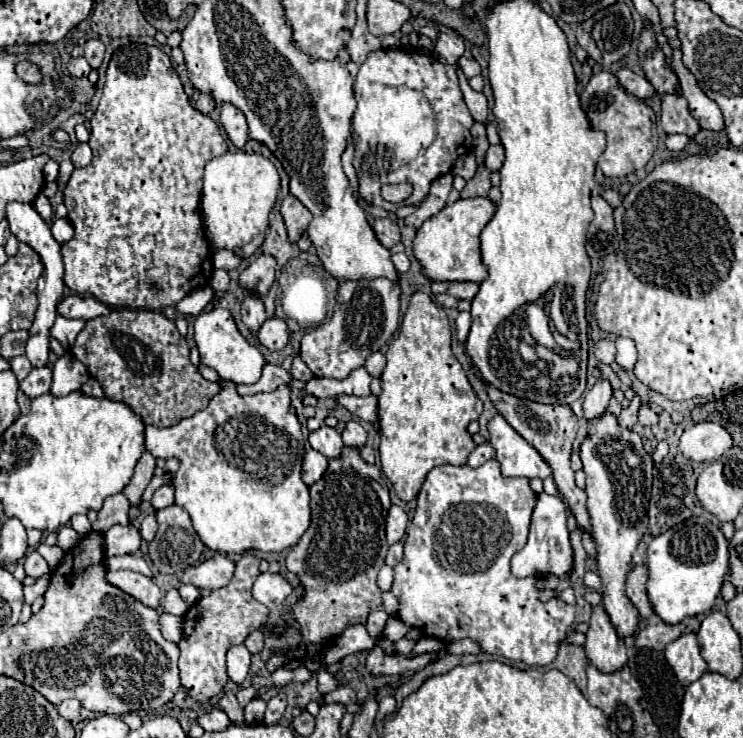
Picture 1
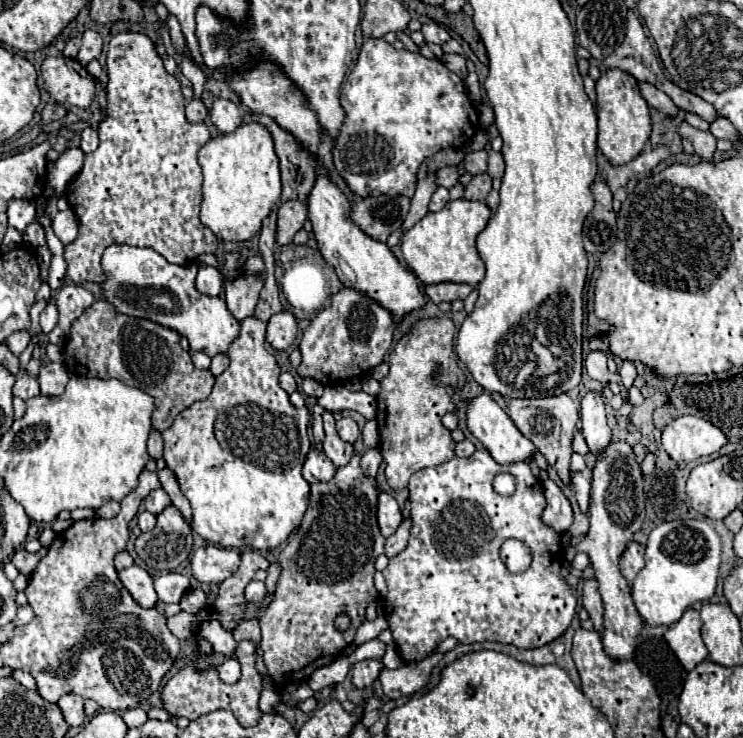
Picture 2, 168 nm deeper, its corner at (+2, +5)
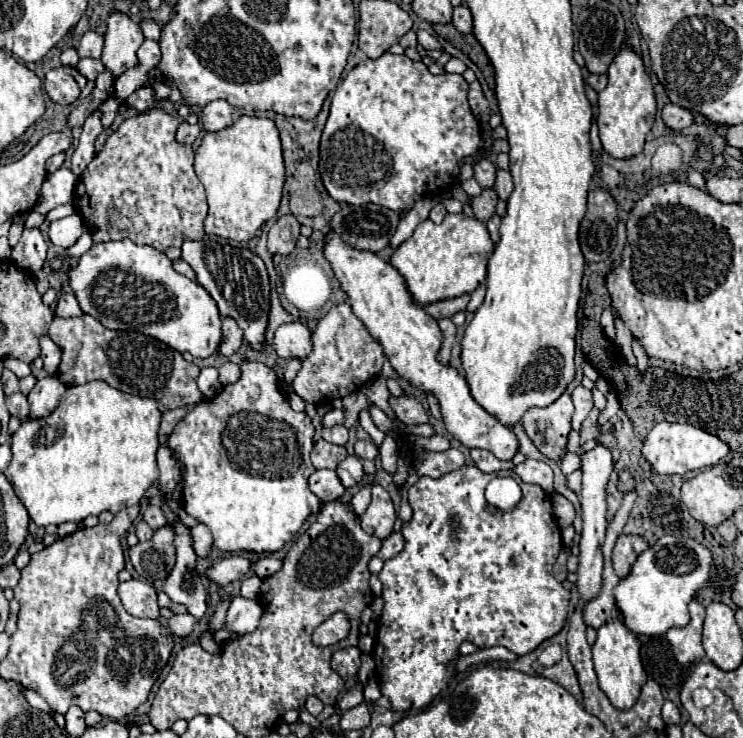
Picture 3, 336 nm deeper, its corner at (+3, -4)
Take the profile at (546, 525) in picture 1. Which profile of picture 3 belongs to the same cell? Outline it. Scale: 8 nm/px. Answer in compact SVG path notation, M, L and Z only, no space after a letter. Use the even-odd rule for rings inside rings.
M553 494L553 514L557 516L557 522L561 528L569 526L575 518L575 510L573 510L571 502L567 498L563 498L561 494Z

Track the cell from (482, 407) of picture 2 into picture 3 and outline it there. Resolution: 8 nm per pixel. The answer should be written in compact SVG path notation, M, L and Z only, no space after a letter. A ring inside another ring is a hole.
M333 232L327 236L325 256L331 262L341 288L349 296L353 314L383 346L383 352L395 372L413 388L439 400L441 416L449 434L467 448L483 448L493 452L499 460L511 460L519 446L515 434L473 400L465 378L455 368L437 360L439 348L443 344L443 334L437 326L437 320L433 320L421 306L411 300L403 276L377 254L355 250Z

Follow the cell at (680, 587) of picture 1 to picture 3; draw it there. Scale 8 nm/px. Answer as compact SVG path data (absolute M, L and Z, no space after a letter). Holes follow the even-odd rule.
M663 536L663 538L659 538L655 542L655 546L649 546L641 556L637 556L629 576L621 578L619 584L613 588L615 608L623 616L623 624L633 634L645 634L645 636L659 636L659 634L665 634L669 628L687 626L689 624L687 604L693 600L693 596L709 580L709 570L711 570L711 552L705 546L701 546L699 542L695 542L687 536Z

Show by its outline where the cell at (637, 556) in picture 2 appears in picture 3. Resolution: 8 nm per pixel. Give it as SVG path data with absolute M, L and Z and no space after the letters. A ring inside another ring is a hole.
M621 534L615 542L611 560L613 560L613 568L617 572L619 578L625 578L633 566L633 562L637 560L637 556L647 550L649 544L643 536L637 534Z

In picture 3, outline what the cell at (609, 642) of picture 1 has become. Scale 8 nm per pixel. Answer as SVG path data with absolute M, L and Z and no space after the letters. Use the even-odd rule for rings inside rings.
M597 444L591 452L587 452L581 458L581 468L583 468L583 486L581 486L581 518L583 518L583 532L581 532L581 542L579 542L579 568L577 568L577 588L581 594L583 602L589 602L591 598L595 598L601 590L601 574L603 574L603 554L601 554L601 546L605 540L605 528L607 528L607 520L605 520L605 512L607 512L607 480L609 474L613 470L613 458L607 446Z

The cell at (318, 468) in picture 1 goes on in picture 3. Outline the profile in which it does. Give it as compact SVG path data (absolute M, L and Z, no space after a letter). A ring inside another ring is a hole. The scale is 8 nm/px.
M315 470L309 478L309 488L323 502L339 500L345 492L345 486L333 470Z

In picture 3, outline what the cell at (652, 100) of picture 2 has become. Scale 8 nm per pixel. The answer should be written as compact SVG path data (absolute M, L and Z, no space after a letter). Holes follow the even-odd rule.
M667 104L663 108L663 122L673 130L673 132L681 132L683 128L691 126L695 122L695 116L691 110L685 110L681 106L675 104Z

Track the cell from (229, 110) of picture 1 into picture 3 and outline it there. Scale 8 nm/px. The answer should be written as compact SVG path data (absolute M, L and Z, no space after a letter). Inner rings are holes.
M227 100L209 102L201 112L201 124L207 132L217 132L233 124L233 106Z

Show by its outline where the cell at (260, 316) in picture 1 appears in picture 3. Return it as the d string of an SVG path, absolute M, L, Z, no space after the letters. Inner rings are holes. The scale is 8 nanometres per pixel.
M245 362L241 370L239 382L225 386L213 400L201 402L175 426L169 444L185 466L185 510L211 530L213 544L223 552L277 552L295 538L313 508L319 512L321 500L307 486L307 478L315 472L309 460L315 428L307 414L293 412L277 390L277 376L269 366Z

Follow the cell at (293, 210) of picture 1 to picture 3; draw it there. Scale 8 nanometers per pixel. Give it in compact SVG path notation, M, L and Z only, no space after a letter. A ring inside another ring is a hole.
M293 214L281 216L269 230L267 250L271 254L281 254L281 256L291 254L297 238L299 238L299 228L301 228L301 224L297 222L297 218Z

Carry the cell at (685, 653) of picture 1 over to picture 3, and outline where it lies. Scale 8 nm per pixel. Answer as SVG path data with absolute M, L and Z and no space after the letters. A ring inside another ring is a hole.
M693 598L689 602L689 612L691 612L691 622L683 628L671 628L667 632L667 640L673 648L673 654L677 662L687 668L691 662L701 660L705 656L703 646L701 646L701 630L703 630L703 620L705 620L705 606Z

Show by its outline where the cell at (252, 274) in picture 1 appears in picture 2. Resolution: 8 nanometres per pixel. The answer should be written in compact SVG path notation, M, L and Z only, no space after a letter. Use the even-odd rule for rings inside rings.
M258 255L248 257L242 263L242 275L238 275L238 279L232 279L224 285L228 311L238 321L242 321L244 317L250 317L254 313L258 295L264 287L264 271L266 271L266 267L264 267L262 257L258 257Z

